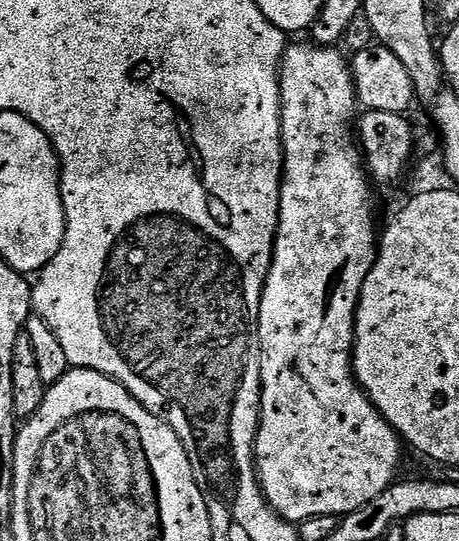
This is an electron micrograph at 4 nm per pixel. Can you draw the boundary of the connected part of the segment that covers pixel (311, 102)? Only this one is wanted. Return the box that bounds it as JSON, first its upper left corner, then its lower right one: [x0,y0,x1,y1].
[255,42,403,524]

